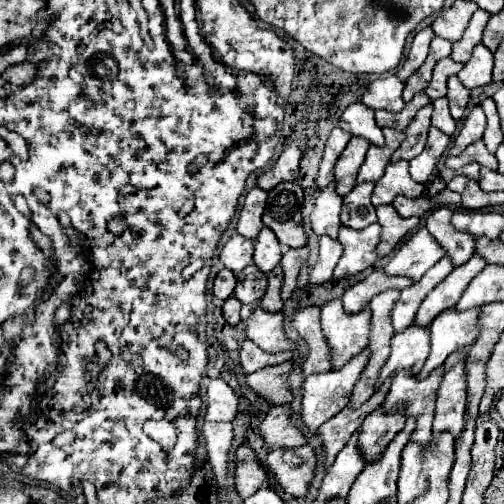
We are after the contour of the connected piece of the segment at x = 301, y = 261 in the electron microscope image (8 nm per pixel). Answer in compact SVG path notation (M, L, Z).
M290 249L282 257L282 269L284 269L284 283L282 283L282 299L288 301L292 297L292 291L296 289L296 281L300 275L300 269L308 261L308 249Z

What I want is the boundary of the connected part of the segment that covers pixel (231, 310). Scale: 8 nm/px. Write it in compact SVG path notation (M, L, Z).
M230 297L230 299L224 301L224 319L230 325L238 325L240 323L240 307L242 307L242 303L236 297Z

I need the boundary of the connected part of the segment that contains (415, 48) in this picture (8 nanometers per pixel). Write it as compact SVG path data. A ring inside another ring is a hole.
M426 27L426 29L422 29L422 31L416 33L416 37L414 37L414 41L412 41L412 47L410 47L410 53L408 53L408 59L406 59L406 63L402 65L402 69L396 73L400 81L406 81L406 79L424 63L432 39L434 39L432 27Z

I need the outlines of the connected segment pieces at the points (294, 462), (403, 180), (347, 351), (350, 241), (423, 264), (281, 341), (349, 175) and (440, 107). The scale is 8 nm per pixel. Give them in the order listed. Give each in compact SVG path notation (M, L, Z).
M310 445L300 449L274 449L266 457L266 469L294 497L304 497L316 475L316 451Z
M396 161L386 167L386 173L376 183L376 189L372 193L372 205L386 205L392 203L396 195L408 195L408 197L420 197L424 191L424 185L414 181L408 173L408 161Z
M332 299L322 307L322 331L334 355L334 369L348 363L368 345L370 319L370 307L364 307L358 313L346 313L342 299Z
M372 223L368 229L360 229L360 231L354 231L354 229L342 225L338 241L344 245L344 255L334 269L334 279L356 275L356 273L372 267L380 259L376 255L376 247L380 243L380 225L378 223Z
M422 227L400 245L382 271L388 275L406 275L418 281L430 267L436 265L438 259L444 257L444 253L442 245L428 233L426 227Z
M256 307L246 323L246 335L256 345L260 345L268 353L278 351L292 351L296 349L296 343L290 341L284 333L284 313L268 313L262 307Z
M352 137L344 149L344 153L340 155L336 169L334 169L334 177L336 177L336 191L344 197L348 195L354 185L356 185L356 175L358 169L364 161L364 155L368 151L370 143L364 137Z
M440 97L436 101L432 101L434 105L434 115L432 115L432 125L438 127L440 131L444 131L446 135L452 135L456 131L456 121L452 119L450 115L450 109L448 109L448 99L446 97Z

